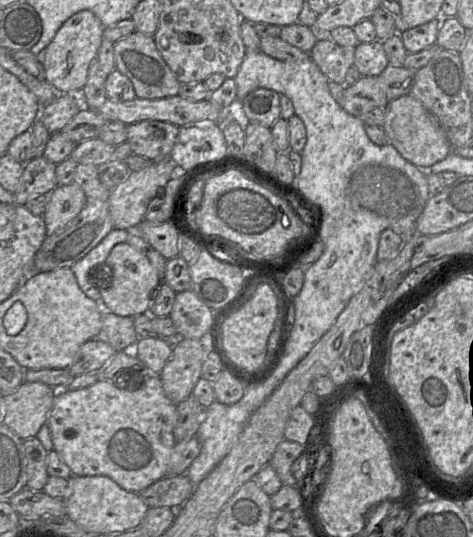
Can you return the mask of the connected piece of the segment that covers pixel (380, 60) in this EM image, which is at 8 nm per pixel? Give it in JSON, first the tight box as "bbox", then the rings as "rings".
{"bbox":[353,41,388,76],"rings":[[[383,41],[360,42],[355,47],[353,65],[361,76],[379,76],[388,64]]]}

